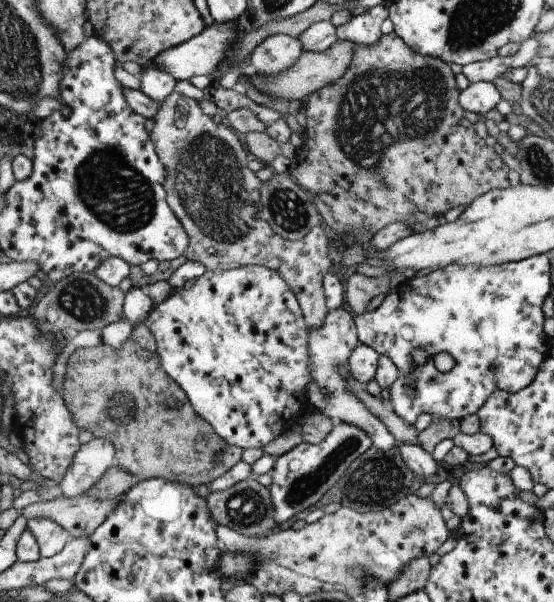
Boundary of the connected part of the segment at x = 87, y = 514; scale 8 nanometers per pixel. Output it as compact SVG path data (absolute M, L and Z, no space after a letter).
M81 495L78 497L59 497L53 501L44 501L31 503L21 508L20 515L26 516L28 522L39 517L49 517L51 520L59 523L63 528L66 528L74 537L89 537L100 527L107 517L113 512L113 509L118 505L120 500L107 499L99 500L89 495Z

